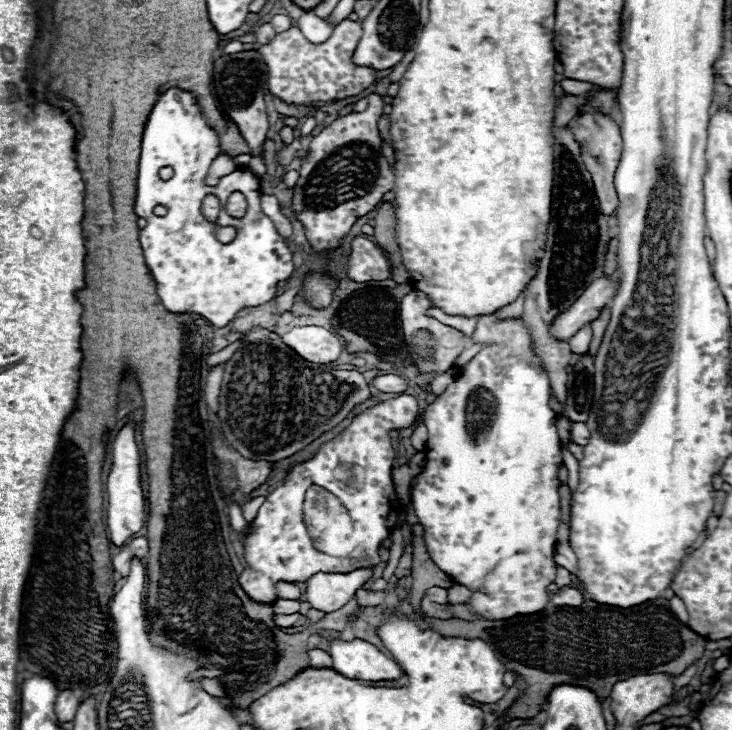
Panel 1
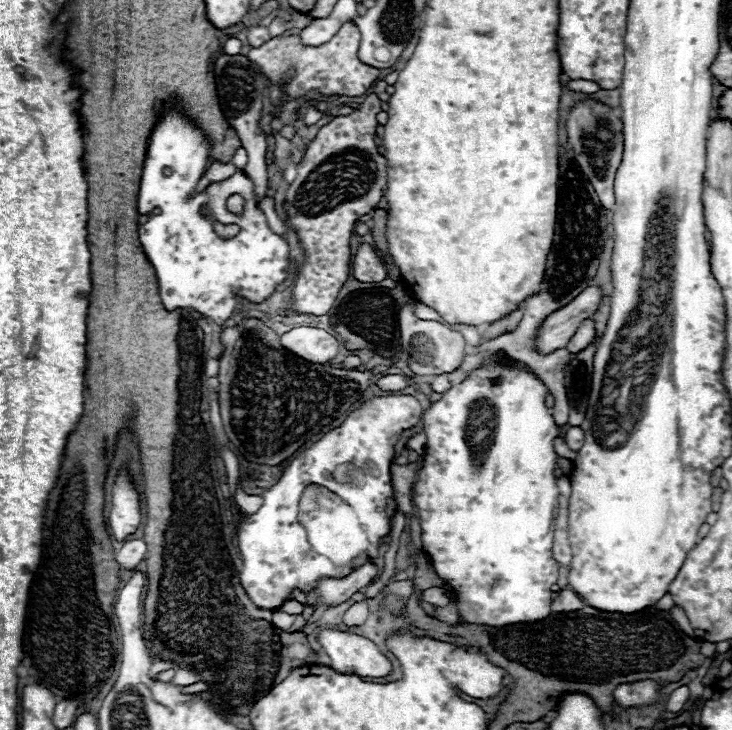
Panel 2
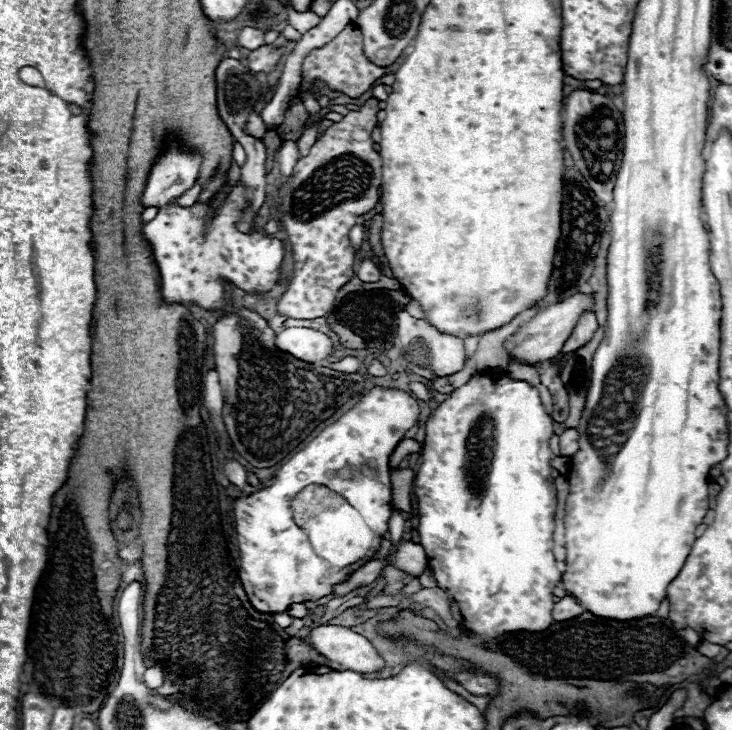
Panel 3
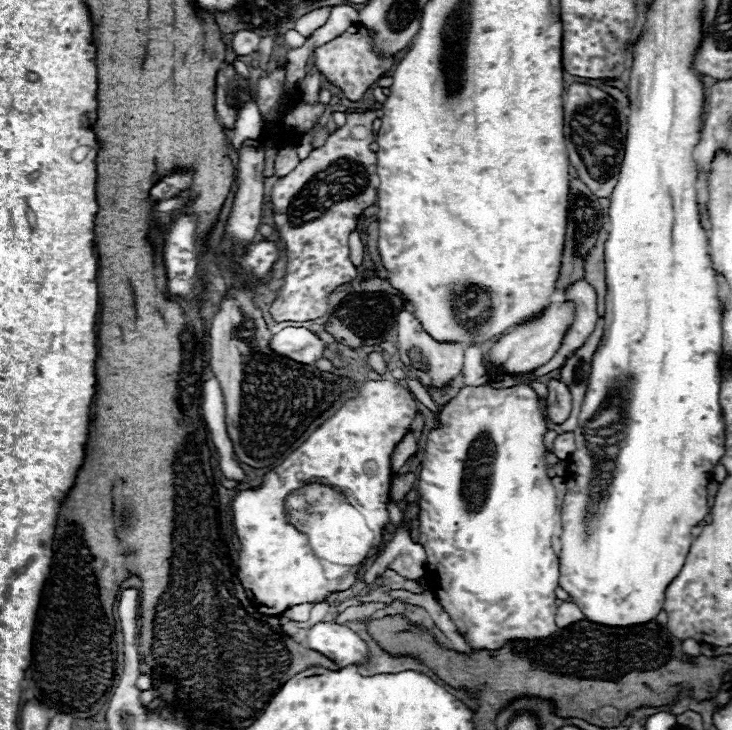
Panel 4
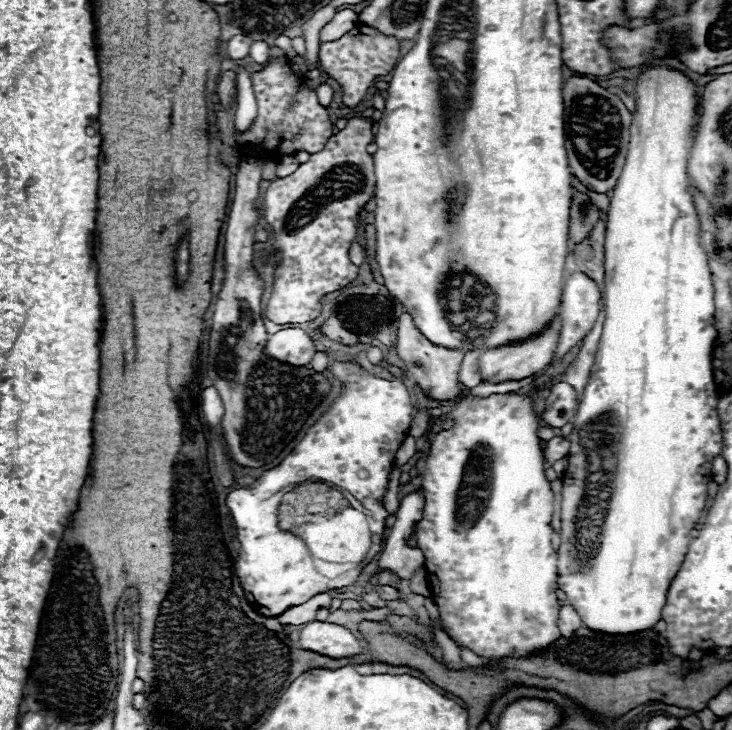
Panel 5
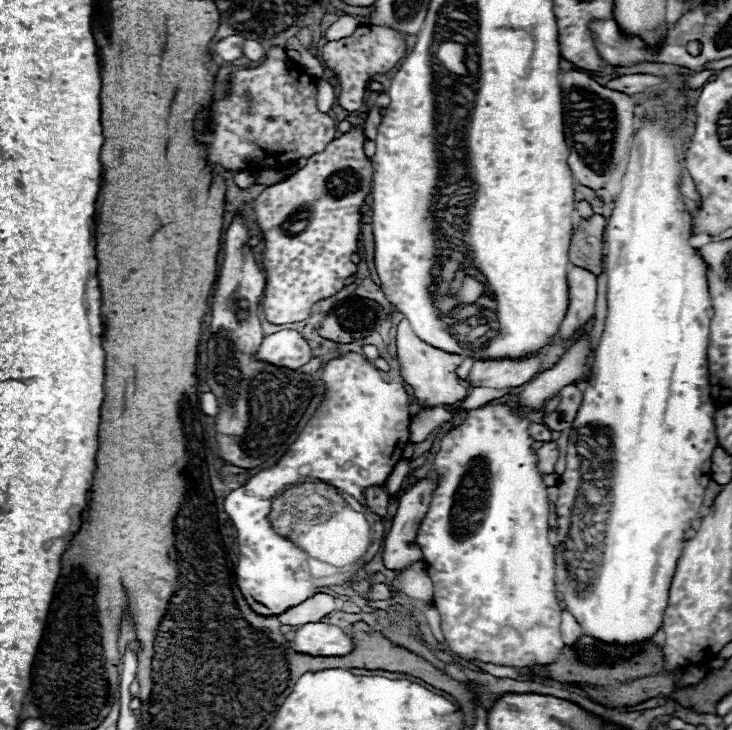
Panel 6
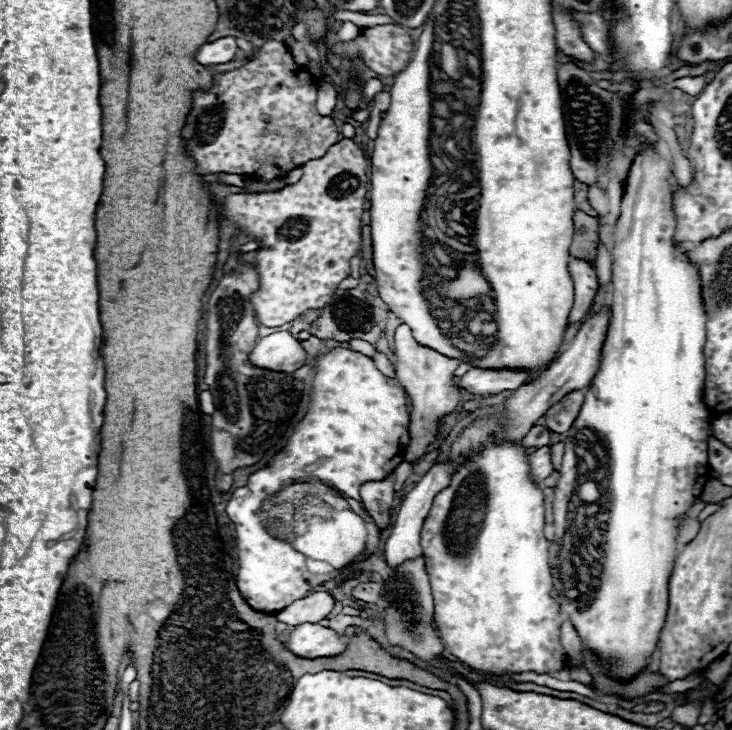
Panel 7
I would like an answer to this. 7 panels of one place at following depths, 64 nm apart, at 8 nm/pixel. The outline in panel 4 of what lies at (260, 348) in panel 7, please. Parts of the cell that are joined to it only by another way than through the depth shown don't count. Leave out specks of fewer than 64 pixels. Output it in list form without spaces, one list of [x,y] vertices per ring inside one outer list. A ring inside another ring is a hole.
[[[288,326],[272,336],[270,346],[274,352],[278,352],[282,356],[288,356],[296,362],[312,364],[318,358],[322,358],[326,342],[320,340],[314,332],[310,332],[306,328]]]

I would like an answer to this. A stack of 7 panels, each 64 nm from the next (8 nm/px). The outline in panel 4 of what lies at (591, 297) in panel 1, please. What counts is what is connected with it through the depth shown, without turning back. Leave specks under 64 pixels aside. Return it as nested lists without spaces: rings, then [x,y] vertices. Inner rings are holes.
[[[562,302],[562,304],[550,304],[546,306],[538,316],[534,316],[528,322],[518,324],[512,332],[500,338],[498,344],[492,346],[490,358],[504,368],[504,372],[530,372],[546,364],[562,346],[562,338],[566,336],[566,330],[570,330],[570,322],[574,322],[574,302]]]

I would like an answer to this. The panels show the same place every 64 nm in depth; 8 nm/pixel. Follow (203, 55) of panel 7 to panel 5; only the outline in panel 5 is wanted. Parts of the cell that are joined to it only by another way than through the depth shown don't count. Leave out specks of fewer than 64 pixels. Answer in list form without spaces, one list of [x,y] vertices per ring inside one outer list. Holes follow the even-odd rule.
[[[238,34],[238,36],[232,36],[226,44],[226,56],[238,60],[238,58],[244,58],[250,54],[250,46],[252,46],[252,38],[250,36],[244,36],[244,34]]]

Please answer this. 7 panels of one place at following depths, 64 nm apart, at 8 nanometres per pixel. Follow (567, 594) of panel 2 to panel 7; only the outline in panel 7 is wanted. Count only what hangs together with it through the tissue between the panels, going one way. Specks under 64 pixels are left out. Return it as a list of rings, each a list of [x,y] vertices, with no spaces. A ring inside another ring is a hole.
[[[564,620],[562,622],[562,628],[560,628],[560,640],[562,640],[562,646],[568,654],[580,654],[580,646],[582,646],[582,640],[578,638],[578,632],[574,630],[572,622],[570,620]]]

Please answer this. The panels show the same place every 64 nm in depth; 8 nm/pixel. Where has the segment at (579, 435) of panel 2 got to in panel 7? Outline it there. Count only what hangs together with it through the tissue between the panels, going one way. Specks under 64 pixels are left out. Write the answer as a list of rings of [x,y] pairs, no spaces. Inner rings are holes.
[[[542,446],[534,454],[530,454],[530,468],[532,468],[532,476],[536,482],[542,482],[544,478],[548,478],[554,472],[550,446]]]

